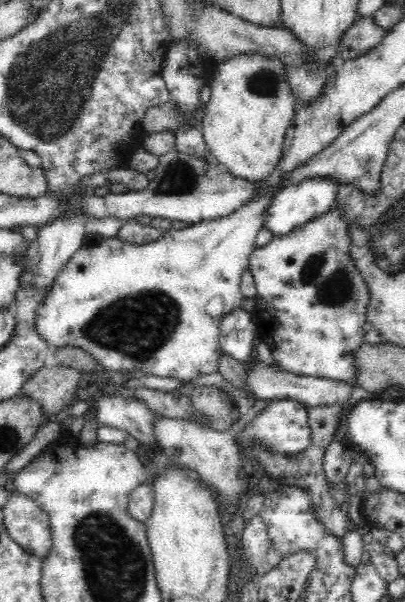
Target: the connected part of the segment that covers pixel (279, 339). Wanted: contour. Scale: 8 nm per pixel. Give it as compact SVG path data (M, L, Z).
M336 203L330 207L329 211L323 213L323 215L317 216L313 220L308 220L301 227L293 228L287 235L273 236L269 243L264 244L264 247L256 248L251 252L251 256L248 262L248 270L253 275L256 284L256 297L254 298L257 303L257 313L259 313L259 329L261 329L261 339L266 342L269 350L271 350L271 356L273 360L277 361L277 364L285 370L295 375L301 375L303 377L312 378L324 378L335 380L336 382L349 383L350 385L356 385L358 382L357 375L359 375L359 368L355 364L355 355L357 351L367 345L363 340L364 326L370 322L368 319L368 312L370 311L370 299L372 293L370 291L370 285L367 285L363 280L362 273L359 272L358 265L355 265L354 255L352 255L353 240L349 236L346 223L342 213L338 210Z

